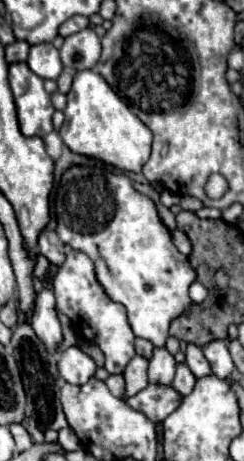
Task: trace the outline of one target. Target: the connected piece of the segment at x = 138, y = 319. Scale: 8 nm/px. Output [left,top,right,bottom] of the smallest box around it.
[55,165,195,347]

